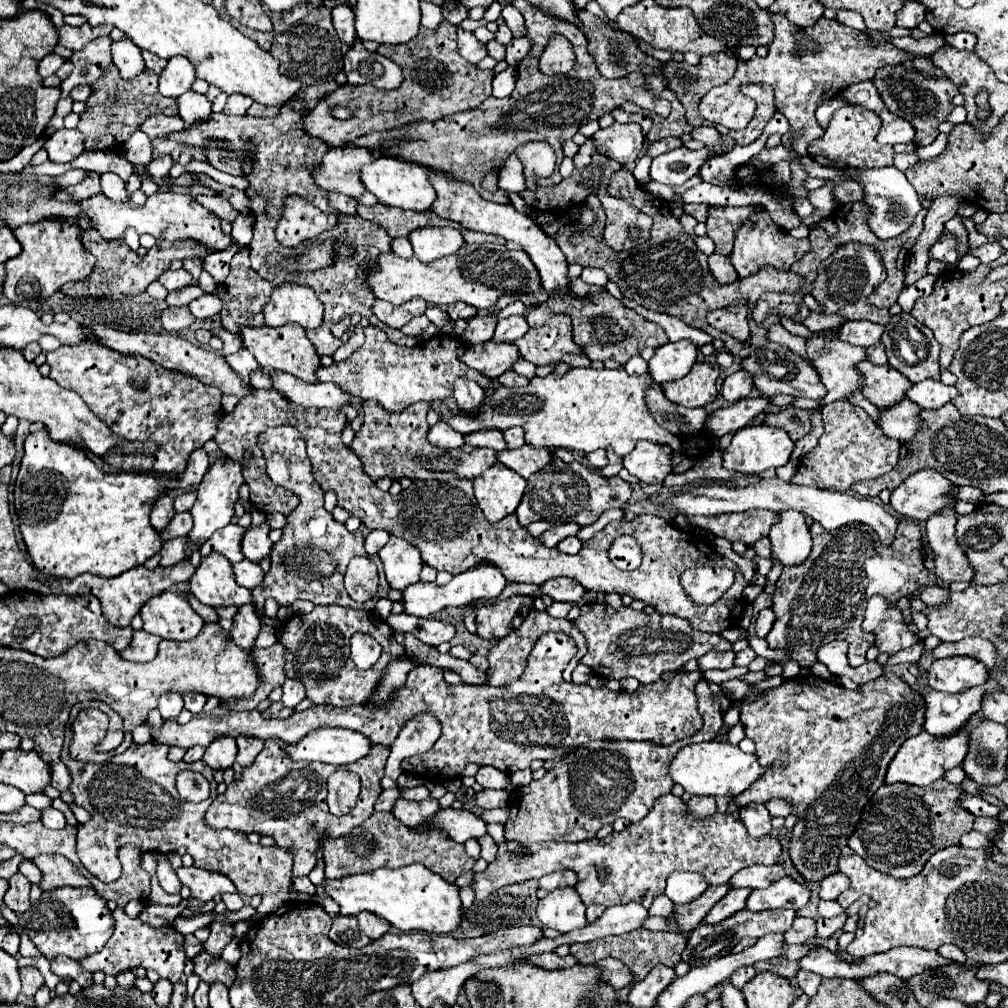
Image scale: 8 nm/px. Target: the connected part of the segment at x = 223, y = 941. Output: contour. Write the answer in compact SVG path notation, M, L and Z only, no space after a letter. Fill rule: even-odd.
M214 921L210 925L210 937L204 943L204 951L212 957L218 957L222 955L222 949L232 941L232 937L234 937L234 927L230 923Z

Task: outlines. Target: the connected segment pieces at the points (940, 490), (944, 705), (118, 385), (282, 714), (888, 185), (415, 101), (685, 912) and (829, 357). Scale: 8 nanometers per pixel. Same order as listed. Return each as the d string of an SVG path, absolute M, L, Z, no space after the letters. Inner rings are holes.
M922 469L914 475L910 475L902 485L898 485L896 491L892 491L892 501L890 505L894 507L896 513L910 517L910 519L918 519L918 521L928 521L928 517L932 517L932 513L938 513L940 509L954 505L958 501L968 501L978 505L980 501L984 501L984 493L980 489L974 487L956 487L952 485L952 481L948 481L942 473L938 473L936 469Z
M990 679L984 685L964 689L960 693L942 693L942 691L924 691L926 713L924 713L924 729L930 735L946 735L956 733L964 721L970 719L972 713L980 709L982 695L986 691L1000 691L996 683Z
M82 343L74 347L60 347L56 351L48 351L46 363L50 365L50 377L56 379L60 387L76 391L84 399L84 403L96 413L96 417L100 417L112 429L112 433L124 437L126 441L156 441L160 445L160 449L156 453L148 453L148 457L144 457L144 453L132 453L132 457L104 457L106 465L120 471L182 473L188 463L188 455L194 449L200 449L208 439L216 435L218 421L224 415L220 405L220 389L204 385L194 377L184 377L184 373L168 371L156 365L154 361L148 361L146 357L116 353L114 349L108 349L100 343Z
M278 701L278 703L272 703L268 709L264 709L264 711L260 711L260 713L262 713L264 719L272 719L272 717L286 719L286 717L290 717L294 711L292 711L292 709L286 709L286 707Z
M800 157L800 161L806 165L806 169L808 169L808 173L812 177L834 179L834 177L840 177L840 175L850 175L852 179L856 179L864 187L866 205L872 209L872 217L868 219L870 227L880 239L890 239L890 237L896 237L902 231L906 231L912 225L916 213L922 209L914 187L908 183L904 173L900 169L896 169L896 167L884 167L884 169L834 169L834 167L822 167L820 163L812 161L810 157Z
M442 21L438 29L422 27L420 33L404 45L380 45L378 53L392 59L400 65L404 73L404 81L398 89L384 91L374 87L358 87L358 85L342 85L334 93L326 95L316 109L304 119L304 131L312 137L326 141L332 147L342 147L348 141L354 141L372 131L384 131L392 127L406 125L410 121L436 121L452 113L460 113L466 109L474 109L490 95L490 83L494 77L494 69L478 69L468 63L456 49L456 31L458 27ZM332 105L344 105L352 109L352 117L340 121L332 117Z
M730 883L724 885L716 885L716 887L708 887L706 893L702 893L698 899L690 901L688 905L676 905L676 915L674 919L678 921L682 931L692 931L704 917L706 913L712 909L712 905L716 905L716 901L720 901L726 893L730 893L734 887Z
M810 337L808 339L808 357L812 359L812 363L816 365L816 371L820 373L820 379L826 387L826 397L822 397L822 401L808 401L807 398L794 399L792 405L794 407L802 407L802 409L820 409L832 401L838 399L848 399L852 393L862 391L862 373L856 369L856 365L860 365L860 361L866 361L866 349L864 347L852 347L850 343L844 343L840 339L836 341L826 341L822 337Z

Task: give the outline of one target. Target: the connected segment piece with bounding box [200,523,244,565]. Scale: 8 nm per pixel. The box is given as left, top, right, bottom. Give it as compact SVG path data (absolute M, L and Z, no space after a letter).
M226 525L224 529L216 531L202 547L200 547L200 553L202 557L206 557L210 551L218 551L222 553L224 557L228 557L228 561L232 565L240 563L244 559L244 555L240 553L240 537L244 537L244 527L240 525Z

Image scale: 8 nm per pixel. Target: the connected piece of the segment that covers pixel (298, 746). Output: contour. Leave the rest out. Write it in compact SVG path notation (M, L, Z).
M316 729L298 743L288 745L292 759L322 761L332 765L350 765L360 757L366 757L372 741L356 731L348 729Z

